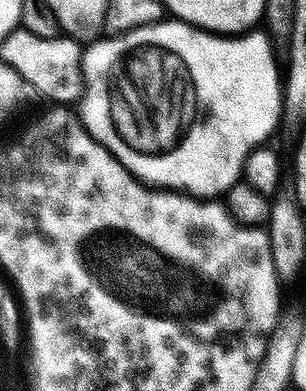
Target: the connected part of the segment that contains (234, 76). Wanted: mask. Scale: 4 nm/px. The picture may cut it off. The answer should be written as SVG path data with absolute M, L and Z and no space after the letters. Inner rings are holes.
M165 18L159 24L151 24L150 26L142 26L138 30L130 30L121 36L105 35L99 40L91 41L83 49L82 68L84 70L84 95L78 101L78 115L80 120L86 126L86 130L93 136L102 146L106 146L106 150L110 150L110 154L114 154L114 158L118 158L118 162L122 162L122 166L126 166L128 172L133 172L139 180L144 181L149 186L159 186L165 190L183 190L187 195L197 198L216 198L221 194L227 193L229 188L232 188L241 179L244 171L244 163L247 162L250 155L256 148L267 145L268 139L272 136L272 131L282 123L282 113L284 111L284 94L282 91L282 68L276 65L276 56L272 53L272 44L257 30L248 30L243 34L217 34L215 32L205 32L203 28L194 28L190 24L184 23L183 20L175 18Z

